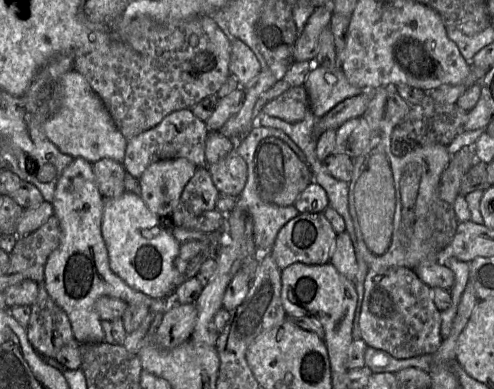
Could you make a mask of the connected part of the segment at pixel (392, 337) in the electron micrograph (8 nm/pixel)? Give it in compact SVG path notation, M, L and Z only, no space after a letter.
M397 266L369 270L364 283L364 296L359 320L361 338L368 347L382 350L396 359L433 354L443 342L440 313L432 299L432 288L422 282L413 269Z

